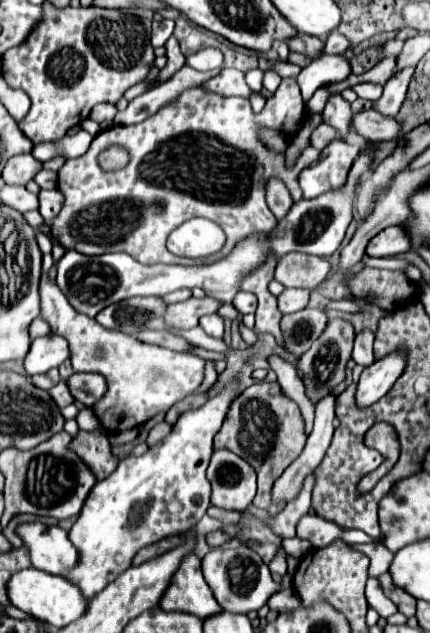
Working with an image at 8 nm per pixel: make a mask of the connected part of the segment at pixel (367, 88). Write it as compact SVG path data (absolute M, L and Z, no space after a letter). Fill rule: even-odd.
M361 82L357 86L353 86L353 90L357 92L359 98L363 100L377 100L381 94L379 94L379 86L373 86L373 82Z

